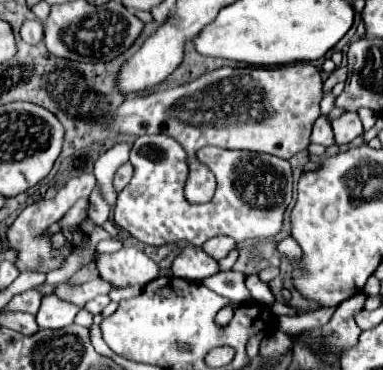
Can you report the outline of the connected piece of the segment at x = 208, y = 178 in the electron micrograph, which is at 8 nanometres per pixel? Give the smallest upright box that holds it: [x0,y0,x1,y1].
[113,63,323,203]

